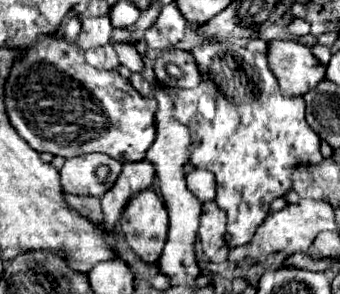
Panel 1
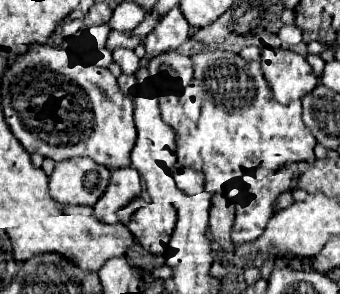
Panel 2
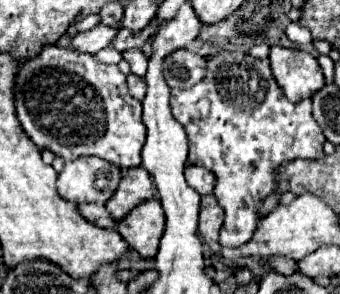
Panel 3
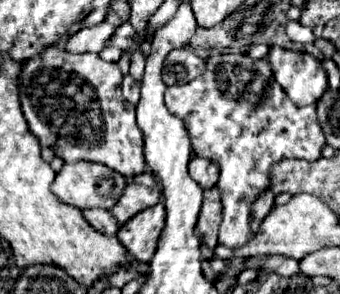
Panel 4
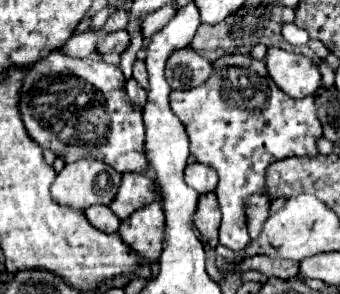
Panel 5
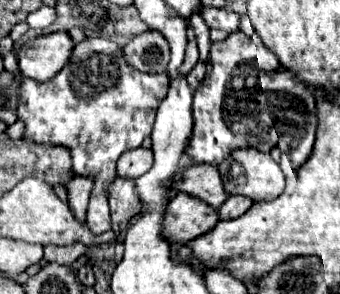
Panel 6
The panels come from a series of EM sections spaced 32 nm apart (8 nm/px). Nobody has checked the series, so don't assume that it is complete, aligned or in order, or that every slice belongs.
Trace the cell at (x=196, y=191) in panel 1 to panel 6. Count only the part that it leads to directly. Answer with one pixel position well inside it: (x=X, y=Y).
(x=134, y=163)

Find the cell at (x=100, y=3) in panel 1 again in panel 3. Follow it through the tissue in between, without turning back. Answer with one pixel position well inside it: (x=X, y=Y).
(x=111, y=16)

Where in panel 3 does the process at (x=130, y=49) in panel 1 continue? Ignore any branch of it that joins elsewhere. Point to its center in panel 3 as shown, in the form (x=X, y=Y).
(x=136, y=57)

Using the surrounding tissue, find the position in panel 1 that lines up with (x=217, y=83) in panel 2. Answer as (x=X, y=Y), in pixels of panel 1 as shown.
(x=226, y=78)

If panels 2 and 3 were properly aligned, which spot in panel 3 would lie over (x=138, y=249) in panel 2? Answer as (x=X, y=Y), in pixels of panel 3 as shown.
(x=128, y=251)

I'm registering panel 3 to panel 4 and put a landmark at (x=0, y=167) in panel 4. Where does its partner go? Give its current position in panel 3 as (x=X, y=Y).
(x=2, y=169)

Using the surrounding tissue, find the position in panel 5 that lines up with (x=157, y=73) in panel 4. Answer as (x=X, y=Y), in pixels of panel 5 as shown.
(x=160, y=75)

